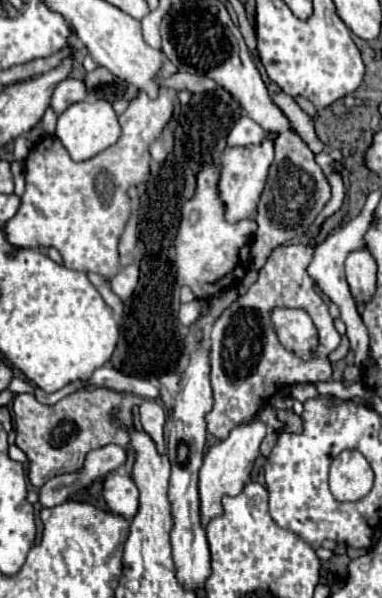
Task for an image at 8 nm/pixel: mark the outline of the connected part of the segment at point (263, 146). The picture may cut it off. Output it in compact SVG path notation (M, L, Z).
M264 138L260 144L250 144L244 148L226 148L224 154L220 156L220 196L222 202L226 204L226 220L234 222L246 216L256 216L256 202L258 196L262 194L268 168L274 160L274 148L268 138Z

